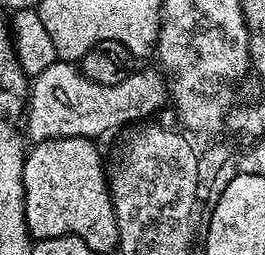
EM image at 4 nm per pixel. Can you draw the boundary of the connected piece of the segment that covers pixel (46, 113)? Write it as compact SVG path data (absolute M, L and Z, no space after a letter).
M57 59L47 66L47 70L32 77L27 111L23 117L28 139L38 142L80 136L98 138L128 120L144 121L156 117L153 115L167 104L167 80L156 67L153 68L146 72L135 70L123 82L103 86L99 82L91 82L91 78L83 75L76 63Z

